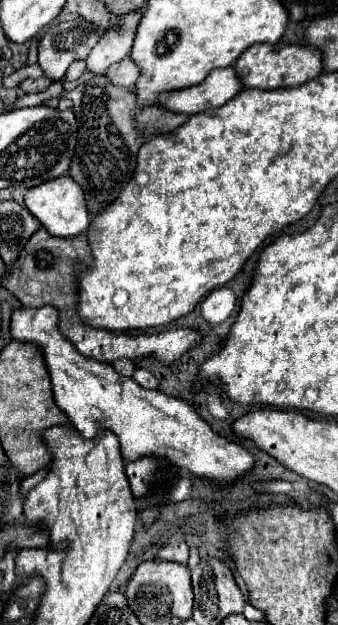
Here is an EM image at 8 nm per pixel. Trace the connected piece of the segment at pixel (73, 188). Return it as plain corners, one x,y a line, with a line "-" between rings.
70,175
56,177
52,181
44,181
44,183
36,185
36,189
28,189
28,193
24,195
24,203
26,203
26,209
40,221
40,225
44,229
48,229
48,233
52,233
54,237
76,237
80,233
84,233
90,225
90,215
86,209
84,193
82,193
80,185
76,185
76,181
72,181

